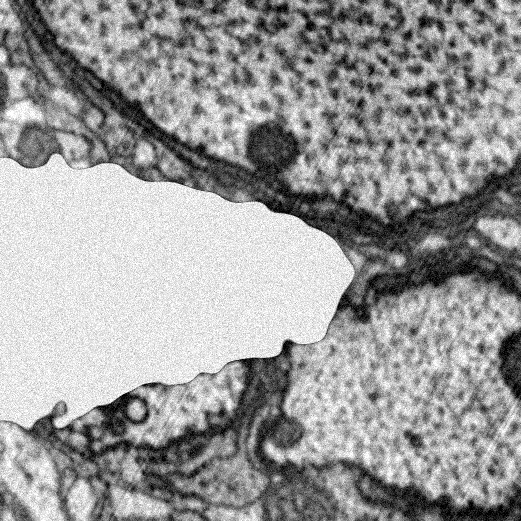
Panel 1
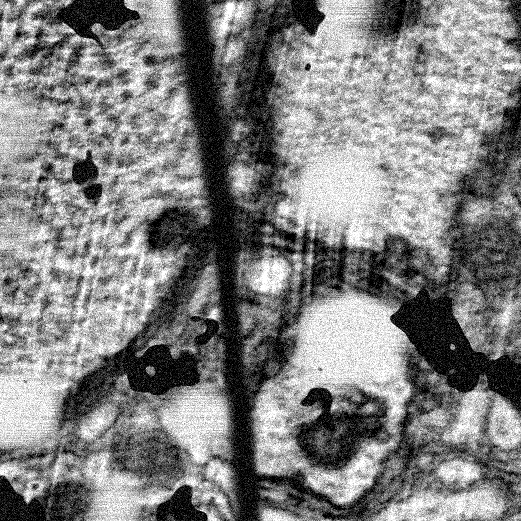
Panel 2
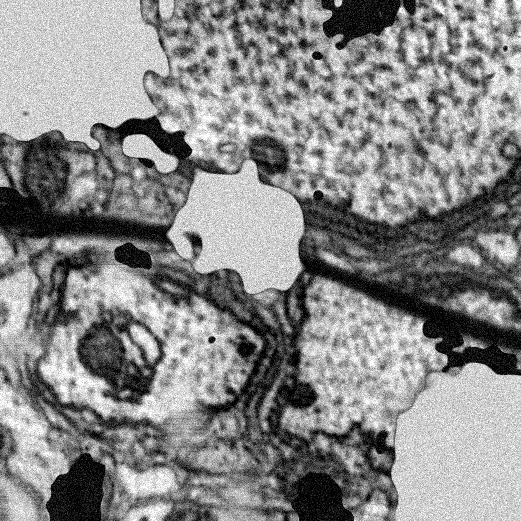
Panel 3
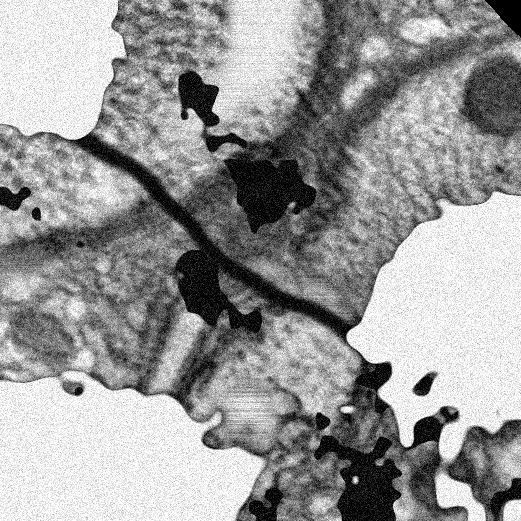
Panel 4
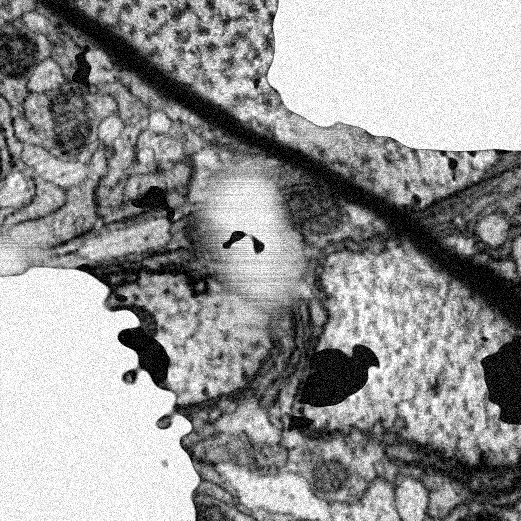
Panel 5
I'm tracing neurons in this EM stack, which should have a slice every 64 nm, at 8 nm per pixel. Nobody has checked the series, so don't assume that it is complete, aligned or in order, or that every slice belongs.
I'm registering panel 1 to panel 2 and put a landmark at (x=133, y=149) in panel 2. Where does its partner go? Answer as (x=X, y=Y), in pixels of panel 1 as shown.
(x=345, y=90)

